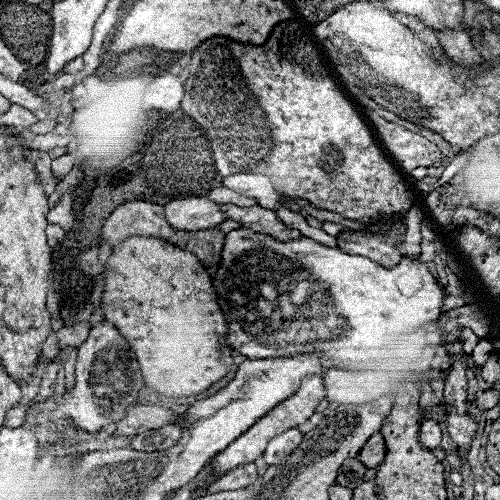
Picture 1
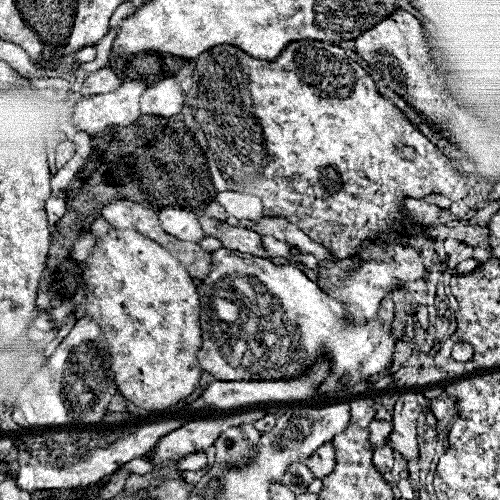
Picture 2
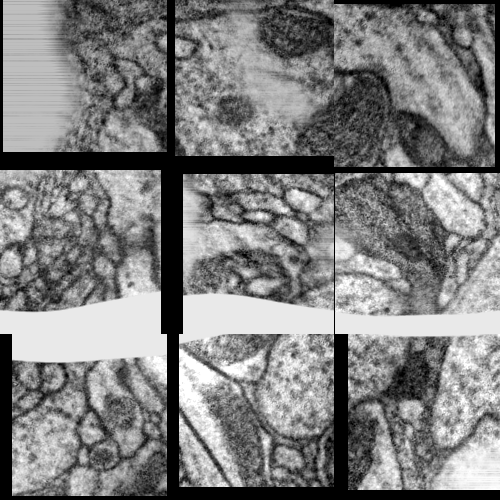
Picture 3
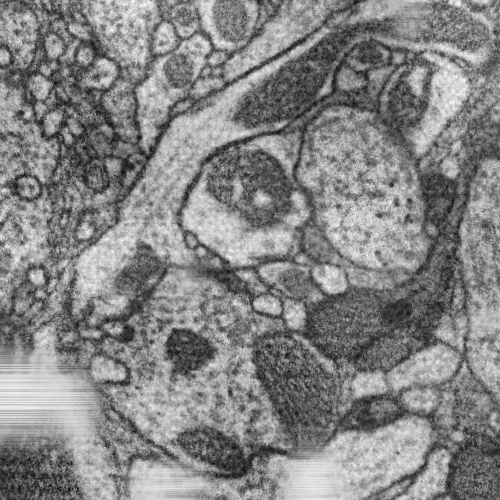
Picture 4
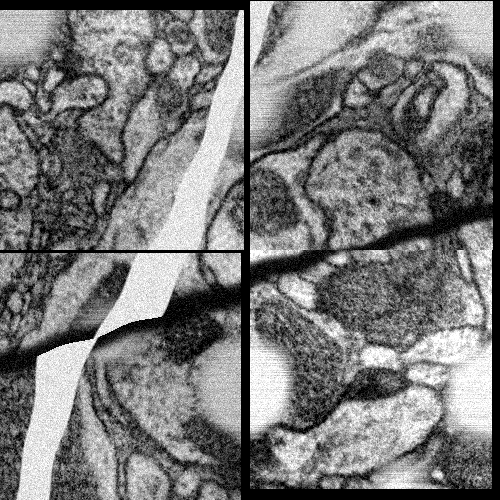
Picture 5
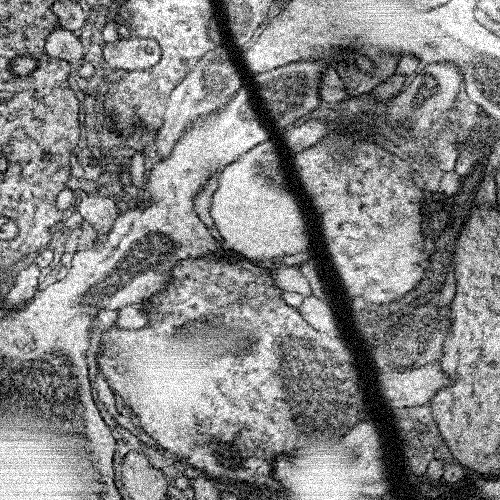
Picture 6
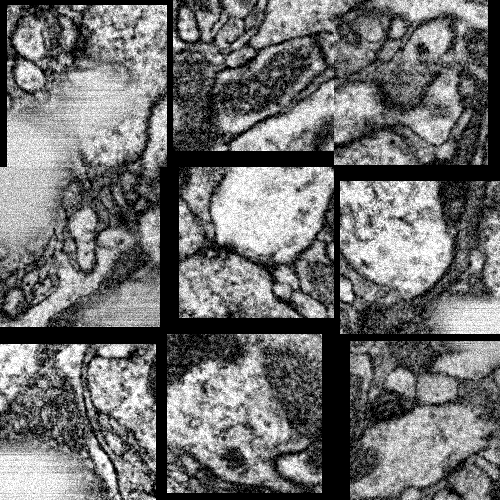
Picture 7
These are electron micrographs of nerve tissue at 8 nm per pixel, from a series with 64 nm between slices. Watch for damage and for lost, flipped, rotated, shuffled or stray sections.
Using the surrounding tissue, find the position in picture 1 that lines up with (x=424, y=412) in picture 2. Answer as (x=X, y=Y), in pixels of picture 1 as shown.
(x=474, y=384)

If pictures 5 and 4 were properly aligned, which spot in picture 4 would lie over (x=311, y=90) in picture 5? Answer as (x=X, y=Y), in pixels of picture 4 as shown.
(x=297, y=71)

